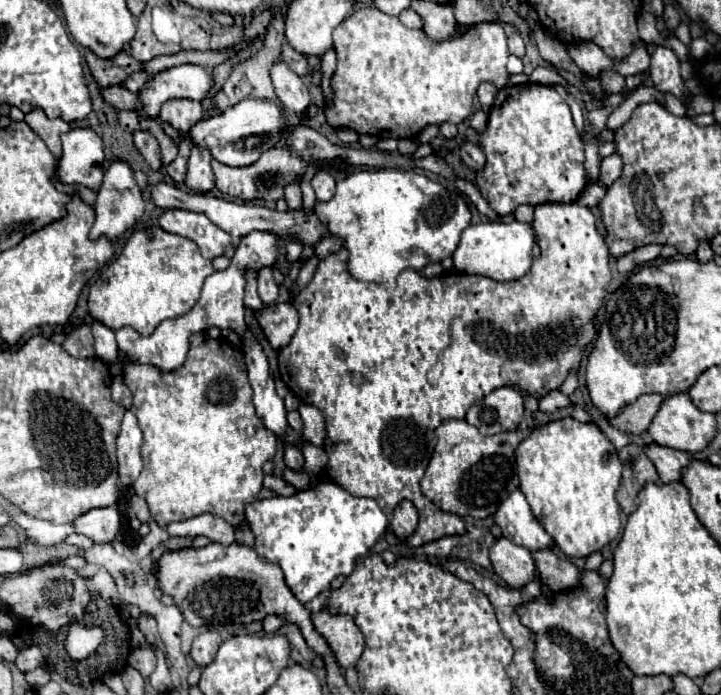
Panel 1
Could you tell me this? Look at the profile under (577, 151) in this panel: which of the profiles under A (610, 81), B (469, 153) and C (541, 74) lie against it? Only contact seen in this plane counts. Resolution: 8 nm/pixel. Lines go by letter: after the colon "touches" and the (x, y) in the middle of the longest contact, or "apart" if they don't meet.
A: apart
B: touches (484, 157)
C: touches (541, 83)

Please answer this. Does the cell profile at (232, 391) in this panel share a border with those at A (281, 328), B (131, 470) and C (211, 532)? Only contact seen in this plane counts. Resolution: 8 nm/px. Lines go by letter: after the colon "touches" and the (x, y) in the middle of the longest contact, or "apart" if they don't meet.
A: apart
B: touches (140, 446)
C: touches (199, 515)

